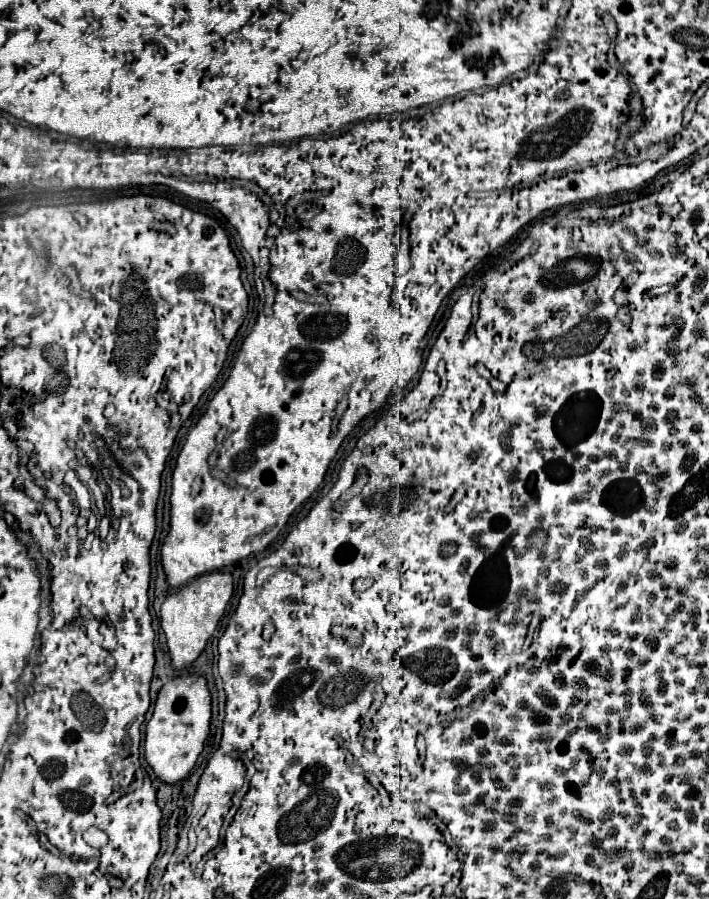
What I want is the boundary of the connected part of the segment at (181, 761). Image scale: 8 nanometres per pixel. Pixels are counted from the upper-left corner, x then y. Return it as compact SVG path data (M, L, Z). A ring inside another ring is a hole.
M177 676L163 684L151 720L145 728L145 760L163 784L177 784L187 778L203 752L209 736L211 694L203 676Z

